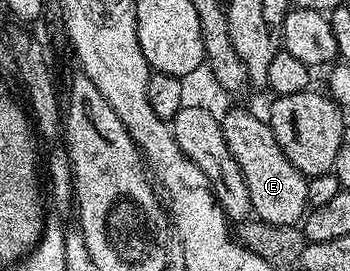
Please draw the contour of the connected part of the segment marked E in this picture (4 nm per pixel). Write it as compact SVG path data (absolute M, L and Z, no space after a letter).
M228 110L220 118L220 127L238 168L242 168L246 188L250 188L253 215L266 224L296 226L309 209L308 178L286 160L286 152L267 121L248 110Z

